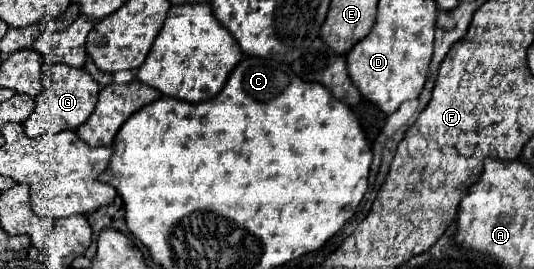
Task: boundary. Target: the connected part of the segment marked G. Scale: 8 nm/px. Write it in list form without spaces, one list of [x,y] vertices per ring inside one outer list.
[[[54,64],[50,76],[44,76],[44,90],[36,96],[36,108],[24,122],[24,132],[30,138],[42,134],[56,134],[62,130],[76,130],[92,114],[98,100],[100,86],[84,68],[74,68],[66,64]]]

